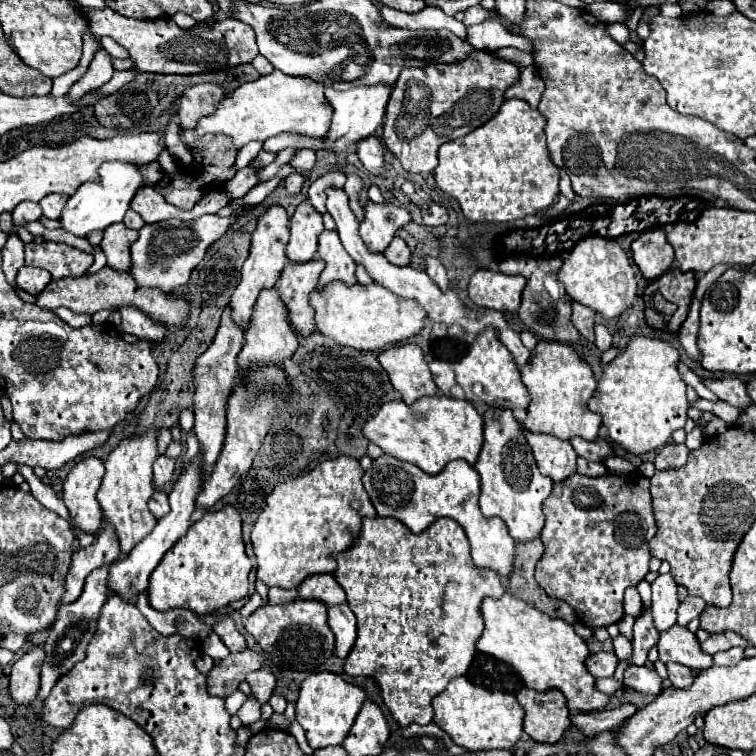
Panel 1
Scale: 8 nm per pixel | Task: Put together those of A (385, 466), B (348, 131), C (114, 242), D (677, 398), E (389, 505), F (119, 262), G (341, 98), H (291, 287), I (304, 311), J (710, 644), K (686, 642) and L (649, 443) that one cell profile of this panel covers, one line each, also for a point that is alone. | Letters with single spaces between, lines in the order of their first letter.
A E
B G
C F
D L
H I
J
K

